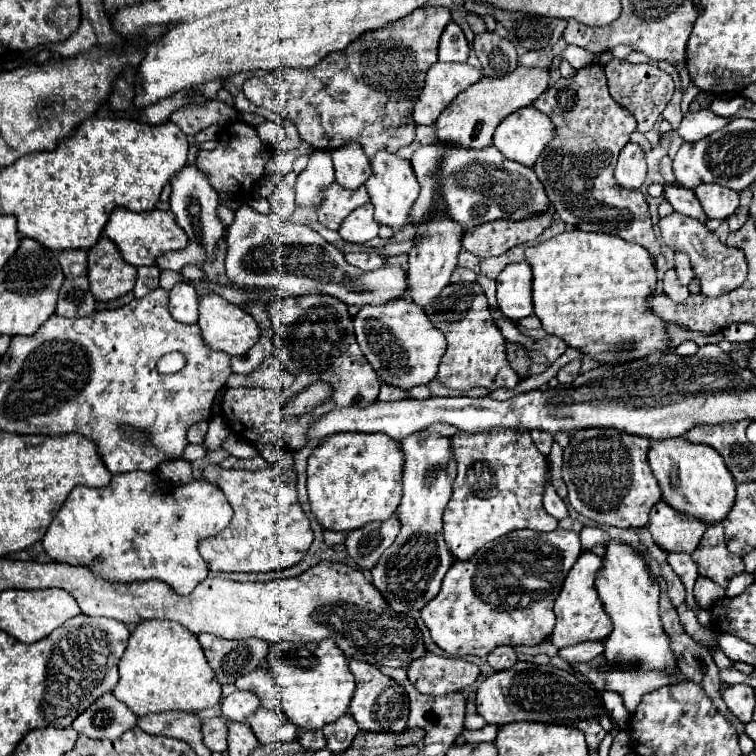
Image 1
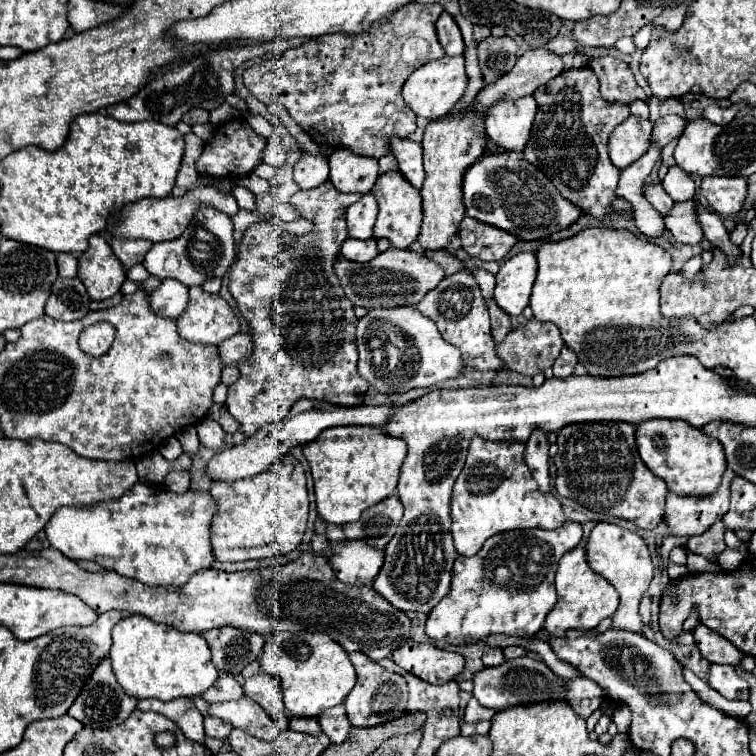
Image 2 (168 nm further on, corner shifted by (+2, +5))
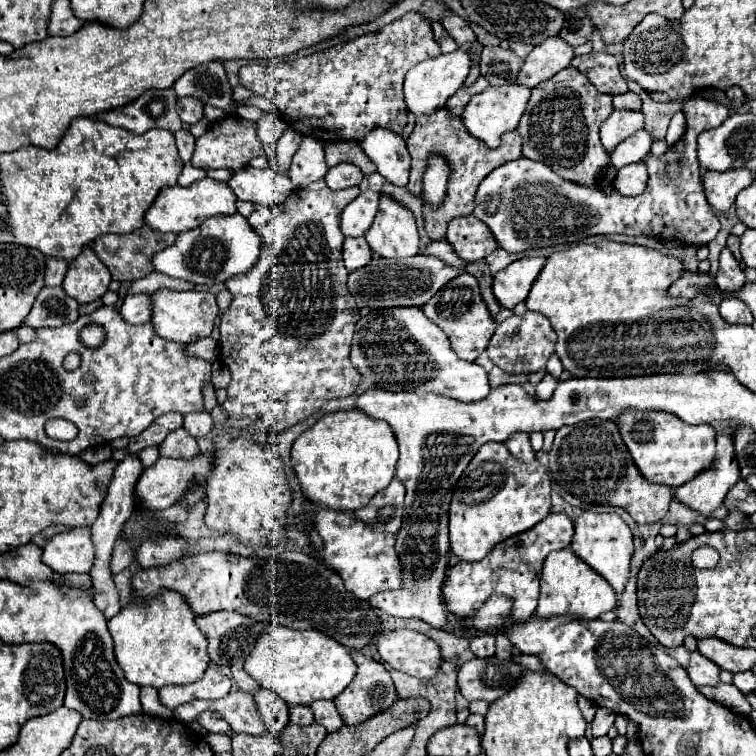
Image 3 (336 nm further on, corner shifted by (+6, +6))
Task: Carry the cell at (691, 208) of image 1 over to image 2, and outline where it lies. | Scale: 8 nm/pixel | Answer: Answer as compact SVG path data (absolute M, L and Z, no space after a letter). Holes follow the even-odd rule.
M694 200L694 210L696 210L696 218L698 218L698 224L702 226L704 236L706 236L714 246L722 248L722 250L728 254L730 262L734 262L734 260L740 256L742 250L730 242L728 230L724 228L720 216L714 214L714 212L710 212L708 208L704 208L698 200Z

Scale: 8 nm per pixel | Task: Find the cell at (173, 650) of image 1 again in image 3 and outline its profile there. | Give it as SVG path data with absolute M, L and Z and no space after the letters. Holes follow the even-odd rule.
M162 589L160 595L156 595L152 601L130 601L120 609L116 617L108 621L108 631L114 639L114 653L118 665L124 669L124 675L128 681L144 687L152 685L156 689L162 689L164 685L186 685L202 677L204 669L210 663L210 657L206 653L206 637L194 623L194 613L190 605L184 601L184 597L172 589Z

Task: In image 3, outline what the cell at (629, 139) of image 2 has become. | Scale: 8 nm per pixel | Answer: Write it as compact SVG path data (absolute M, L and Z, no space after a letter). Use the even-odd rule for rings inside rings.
M612 111L612 115L600 127L604 149L610 153L620 141L634 135L642 127L644 127L644 115L640 111Z

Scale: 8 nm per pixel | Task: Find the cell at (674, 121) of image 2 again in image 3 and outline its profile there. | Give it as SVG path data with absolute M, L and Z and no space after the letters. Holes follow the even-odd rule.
M644 129L634 133L632 137L628 137L626 141L622 141L620 145L616 145L616 149L610 153L612 165L616 169L630 165L634 161L644 161L644 157L650 153L650 145L652 145L652 135L648 135Z

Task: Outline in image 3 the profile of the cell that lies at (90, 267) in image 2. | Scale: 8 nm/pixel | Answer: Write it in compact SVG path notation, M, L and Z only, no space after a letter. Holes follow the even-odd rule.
M84 247L84 251L70 261L62 289L78 303L90 303L108 291L108 283L108 269L104 269L104 263L92 253L90 247Z

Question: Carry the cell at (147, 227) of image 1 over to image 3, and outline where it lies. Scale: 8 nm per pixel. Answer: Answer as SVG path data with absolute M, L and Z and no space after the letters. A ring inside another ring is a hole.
M200 179L188 187L164 187L152 207L146 213L146 225L162 231L162 233L182 233L188 229L196 229L204 219L214 215L234 215L238 197L228 189L226 183L214 179Z

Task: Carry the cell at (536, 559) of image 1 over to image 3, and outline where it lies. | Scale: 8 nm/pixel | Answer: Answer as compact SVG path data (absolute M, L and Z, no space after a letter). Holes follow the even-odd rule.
M552 513L534 525L528 533L520 533L498 545L484 561L480 563L466 563L460 561L456 567L450 569L448 579L442 587L442 597L446 611L458 617L468 617L480 609L480 605L494 593L502 593L512 599L512 619L528 619L534 615L540 595L540 573L544 559L550 551L564 549L570 545L574 533L574 523L564 513Z

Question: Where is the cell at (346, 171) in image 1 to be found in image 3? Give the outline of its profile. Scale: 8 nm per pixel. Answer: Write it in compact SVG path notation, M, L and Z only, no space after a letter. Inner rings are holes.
M338 163L338 165L328 169L328 173L324 175L324 181L326 181L326 185L332 191L340 191L340 189L348 189L348 187L360 185L362 177L364 177L364 173L356 165L352 165L352 163Z

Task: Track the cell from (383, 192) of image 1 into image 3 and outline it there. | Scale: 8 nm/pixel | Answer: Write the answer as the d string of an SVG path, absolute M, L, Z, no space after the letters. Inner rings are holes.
M386 195L380 197L380 213L364 239L374 253L386 259L412 257L420 253L412 211Z

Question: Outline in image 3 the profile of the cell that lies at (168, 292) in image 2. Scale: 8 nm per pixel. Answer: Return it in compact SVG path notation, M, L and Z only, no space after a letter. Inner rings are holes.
M140 293L140 295L132 295L126 297L122 307L120 307L120 315L124 317L124 321L128 321L130 325L142 325L150 321L150 301L148 301L148 293Z

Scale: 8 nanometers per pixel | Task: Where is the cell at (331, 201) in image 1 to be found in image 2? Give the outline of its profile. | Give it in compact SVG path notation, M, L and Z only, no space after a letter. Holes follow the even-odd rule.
M326 180L324 184L320 184L320 186L312 188L312 190L300 190L300 192L296 192L296 194L292 196L292 206L296 206L296 208L300 210L302 218L308 218L308 220L314 222L314 232L312 232L312 234L306 234L306 236L300 236L300 238L298 238L298 236L292 236L292 238L290 238L292 250L284 250L284 242L286 242L286 236L288 236L288 234L282 234L280 230L276 230L276 228L274 228L272 224L268 224L268 222L256 222L256 224L252 224L252 226L244 232L244 240L242 240L242 246L240 246L238 260L234 262L234 266L232 266L232 270L230 270L230 284L228 284L228 290L232 292L234 300L238 302L238 308L240 308L242 316L244 316L244 318L250 322L250 326L252 326L252 332L250 332L250 334L252 334L252 338L254 338L254 342L256 342L256 350L254 350L252 358L250 358L246 364L240 364L240 366L238 366L242 376L240 376L238 382L234 382L234 384L228 386L226 408L228 408L228 412L240 422L242 432L244 432L246 436L252 436L252 434L254 434L260 426L264 426L264 424L270 424L270 422L276 422L276 420L280 420L280 418L286 418L288 410L290 410L300 398L310 398L310 400L318 400L318 402L328 402L328 404L334 404L334 406L360 406L360 404L364 402L364 396L366 396L370 384L358 374L358 368L356 368L356 364L358 364L358 350L356 350L356 334L354 334L354 330L356 330L358 318L354 316L354 306L352 306L352 302L344 296L344 290L340 288L336 274L332 274L332 262L336 260L342 242L348 238L348 234L346 234L346 208L348 208L350 204L358 202L360 198L362 198L362 194L344 194L344 192L336 190L334 184L332 184L330 180Z

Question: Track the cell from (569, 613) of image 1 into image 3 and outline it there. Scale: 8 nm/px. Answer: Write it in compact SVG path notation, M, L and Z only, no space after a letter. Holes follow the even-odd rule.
M570 547L562 551L554 551L546 557L542 577L540 577L540 601L536 615L554 617L554 615L570 615L570 617L588 617L596 619L604 611L612 611L616 607L616 593L604 577L600 577L590 565L580 561L572 553Z

